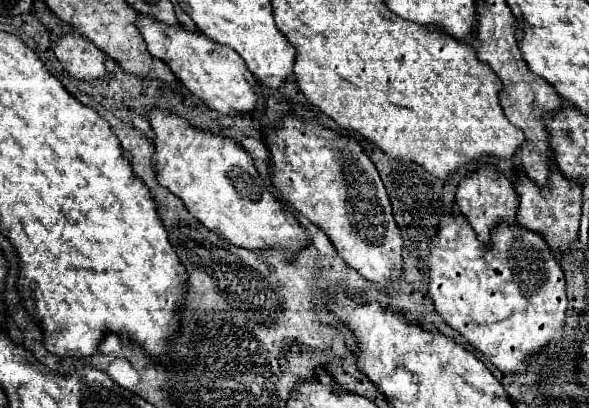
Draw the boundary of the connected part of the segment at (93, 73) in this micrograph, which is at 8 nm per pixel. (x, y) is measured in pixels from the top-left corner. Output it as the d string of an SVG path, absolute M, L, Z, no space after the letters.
M67 33L55 39L53 53L61 65L81 81L95 81L105 75L103 53L79 33Z

